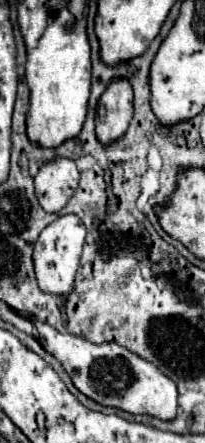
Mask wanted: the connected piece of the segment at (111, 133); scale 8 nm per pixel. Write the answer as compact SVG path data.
M115 78L99 98L97 138L107 144L117 140L129 128L133 118L133 88L127 78Z

